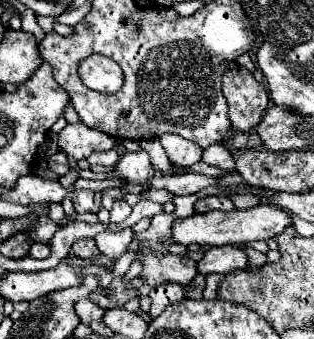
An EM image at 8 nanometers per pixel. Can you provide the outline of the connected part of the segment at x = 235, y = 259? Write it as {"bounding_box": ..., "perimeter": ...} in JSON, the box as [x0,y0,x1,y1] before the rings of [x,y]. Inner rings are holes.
{"bounding_box":[197,245,249,275],"perimeter":[[[231,245],[223,247],[213,247],[211,251],[205,253],[205,257],[197,263],[197,273],[209,275],[209,273],[231,273],[231,271],[241,271],[247,269],[249,261],[243,251]]]}

